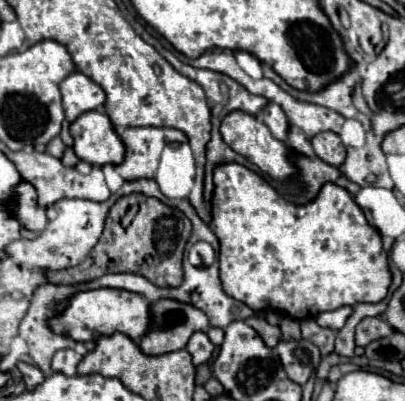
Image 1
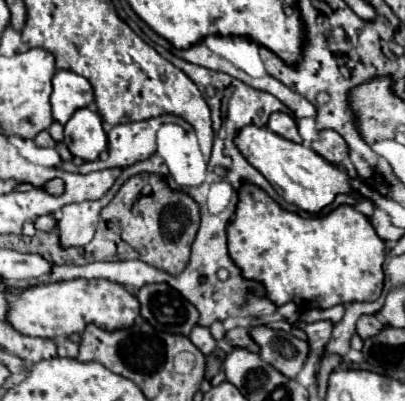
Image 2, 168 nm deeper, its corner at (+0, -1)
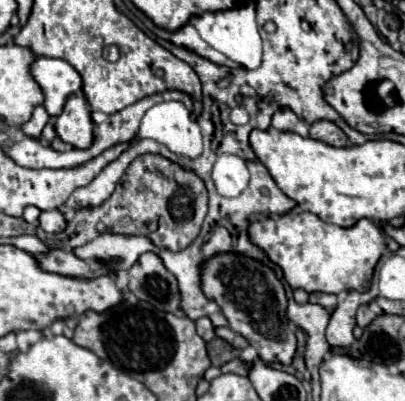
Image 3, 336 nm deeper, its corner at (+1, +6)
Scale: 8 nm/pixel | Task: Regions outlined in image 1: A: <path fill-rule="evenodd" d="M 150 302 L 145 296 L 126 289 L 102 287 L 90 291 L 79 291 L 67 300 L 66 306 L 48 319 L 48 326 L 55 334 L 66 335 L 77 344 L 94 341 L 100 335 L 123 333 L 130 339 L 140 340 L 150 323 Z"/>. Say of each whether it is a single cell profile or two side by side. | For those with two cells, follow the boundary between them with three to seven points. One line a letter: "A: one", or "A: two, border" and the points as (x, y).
A: one

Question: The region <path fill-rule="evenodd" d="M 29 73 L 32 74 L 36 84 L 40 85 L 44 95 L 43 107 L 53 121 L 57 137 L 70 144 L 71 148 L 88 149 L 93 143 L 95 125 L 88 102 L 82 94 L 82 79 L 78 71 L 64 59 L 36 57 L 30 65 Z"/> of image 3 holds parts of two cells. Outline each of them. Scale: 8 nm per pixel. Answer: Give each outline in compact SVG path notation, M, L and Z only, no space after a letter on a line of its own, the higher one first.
M36 57L30 65L29 73L36 84L40 85L44 95L43 107L52 121L62 113L67 97L82 93L80 74L64 59Z
M74 93L66 98L62 113L53 121L53 126L57 137L70 144L71 148L88 149L92 145L95 125L82 93Z

